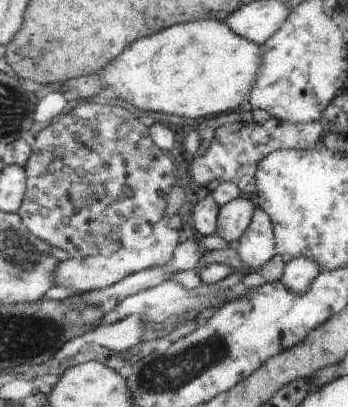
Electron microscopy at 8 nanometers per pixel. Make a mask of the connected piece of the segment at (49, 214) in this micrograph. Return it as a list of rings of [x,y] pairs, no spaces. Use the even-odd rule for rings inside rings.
[[[82,102],[75,108],[72,108],[68,114],[60,114],[58,116],[60,120],[50,124],[48,128],[44,128],[38,136],[36,136],[36,142],[32,144],[32,154],[27,160],[24,166],[25,175],[28,177],[28,190],[25,191],[24,202],[21,204],[20,210],[17,212],[18,216],[22,218],[23,225],[35,236],[46,241],[50,246],[56,246],[60,250],[64,250],[70,258],[73,259],[85,259],[89,256],[102,255],[109,257],[114,252],[120,251],[122,247],[129,246],[138,242],[140,239],[144,239],[145,236],[153,234],[154,224],[158,222],[162,217],[166,216],[165,210],[167,205],[168,194],[174,186],[174,164],[172,160],[164,154],[163,150],[160,150],[154,141],[148,134],[148,128],[138,122],[136,114],[128,112],[127,106],[117,105],[100,105],[92,102]],[[128,174],[136,174],[138,180],[136,182],[130,182],[130,186],[126,184],[126,176]]]

